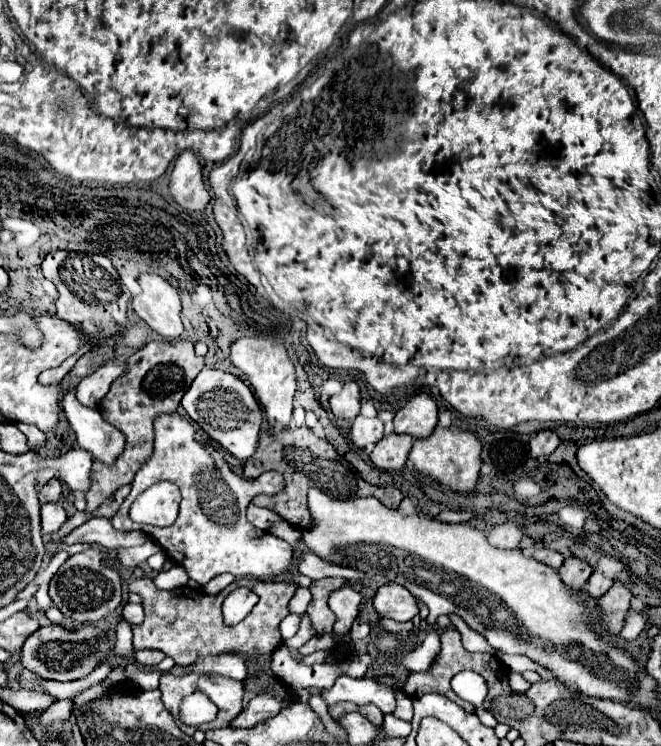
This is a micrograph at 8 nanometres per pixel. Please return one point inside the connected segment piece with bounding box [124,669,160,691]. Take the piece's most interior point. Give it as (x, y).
(149, 681)

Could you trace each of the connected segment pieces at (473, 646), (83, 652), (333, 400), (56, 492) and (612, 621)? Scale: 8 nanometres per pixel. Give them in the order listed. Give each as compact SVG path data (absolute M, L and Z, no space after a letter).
M450 615L450 619L452 619L452 623L454 623L454 627L460 631L460 635L462 635L462 645L464 647L468 647L468 651L472 651L472 653L496 653L488 643L486 643L486 639L480 635L480 633L476 633L476 631L472 631L460 617L456 617L456 615Z
M48 625L34 631L20 651L22 665L42 679L54 681L76 681L90 675L108 655L110 641L106 629L98 625L84 625L80 629L64 629L62 625Z
M354 381L344 383L342 391L330 397L330 411L346 421L352 421L360 411L360 391Z
M50 479L48 485L44 485L38 493L40 503L56 503L62 497L62 485L58 479Z
M614 581L614 585L598 599L598 605L602 607L602 619L606 621L606 627L610 633L614 635L620 633L626 611L630 609L630 599L632 599L632 593L620 581Z

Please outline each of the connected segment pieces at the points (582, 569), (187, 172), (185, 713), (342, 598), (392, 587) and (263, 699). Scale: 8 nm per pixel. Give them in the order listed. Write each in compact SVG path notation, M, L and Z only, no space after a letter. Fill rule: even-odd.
M568 557L564 559L562 567L560 567L560 577L562 581L568 585L568 587L574 587L578 591L584 589L584 585L588 583L592 575L592 567L584 561L584 559L578 559L578 557Z
M184 151L176 163L170 177L170 193L176 203L190 211L204 211L210 201L208 187L202 179L202 167L192 151Z
M200 691L192 693L184 697L180 705L180 719L186 725L202 725L202 723L210 723L212 719L216 719L218 709L214 707L214 703Z
M346 585L340 591L334 591L330 595L328 605L336 613L336 622L333 627L335 633L341 635L349 633L352 621L358 617L360 603L362 603L362 595L356 589L352 589L350 585Z
M388 583L376 591L374 609L380 617L394 621L412 621L418 617L418 597L396 583Z
M260 693L258 697L250 699L248 707L230 723L230 727L254 727L256 723L278 715L282 709L280 701L276 701L276 697L272 693Z

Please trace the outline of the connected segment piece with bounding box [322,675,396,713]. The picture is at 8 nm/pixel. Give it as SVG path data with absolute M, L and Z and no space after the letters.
M338 677L330 691L324 691L322 697L328 705L340 701L352 701L356 705L374 703L382 713L394 713L396 709L396 695L390 687L378 683L376 679L352 679L352 677Z

